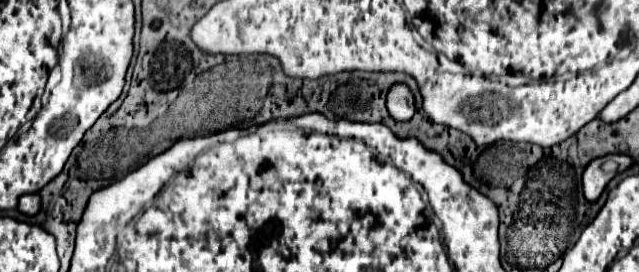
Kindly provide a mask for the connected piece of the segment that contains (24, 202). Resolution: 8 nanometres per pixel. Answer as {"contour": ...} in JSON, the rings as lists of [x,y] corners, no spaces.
{"contour":[[[24,195],[20,197],[20,203],[18,203],[18,209],[26,215],[36,215],[38,209],[40,209],[40,195]]]}

